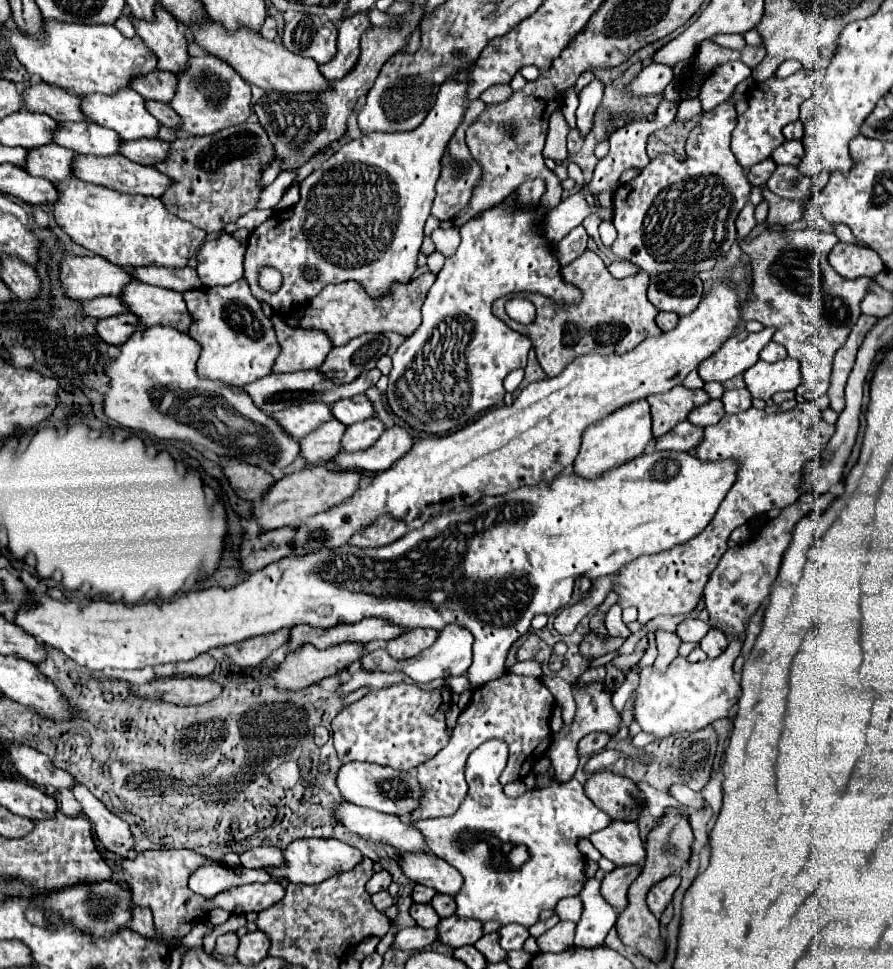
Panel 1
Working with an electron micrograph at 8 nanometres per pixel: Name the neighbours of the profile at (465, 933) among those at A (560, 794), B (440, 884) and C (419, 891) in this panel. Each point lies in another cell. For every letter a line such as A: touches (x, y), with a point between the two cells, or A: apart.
A: touches (470, 918)
B: apart
C: apart

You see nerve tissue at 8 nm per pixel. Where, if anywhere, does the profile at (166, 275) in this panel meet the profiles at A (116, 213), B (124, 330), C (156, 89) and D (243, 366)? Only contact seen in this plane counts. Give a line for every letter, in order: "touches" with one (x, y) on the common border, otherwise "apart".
A: touches (159, 266)
B: apart
C: apart
D: touches (191, 289)

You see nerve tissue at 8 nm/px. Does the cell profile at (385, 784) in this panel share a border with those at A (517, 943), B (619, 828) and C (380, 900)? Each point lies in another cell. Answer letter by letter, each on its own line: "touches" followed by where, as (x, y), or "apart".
A: apart
B: apart
C: apart

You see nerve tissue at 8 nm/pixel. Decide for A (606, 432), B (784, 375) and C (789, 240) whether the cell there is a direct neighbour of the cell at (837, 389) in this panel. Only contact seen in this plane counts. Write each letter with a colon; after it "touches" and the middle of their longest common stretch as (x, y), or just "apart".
A: apart
B: apart
C: touches (836, 352)

